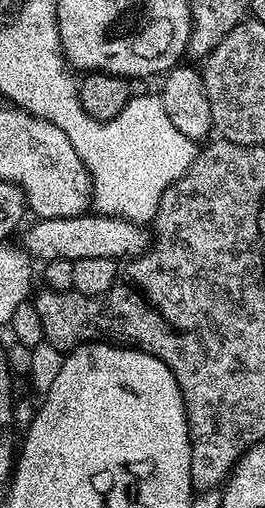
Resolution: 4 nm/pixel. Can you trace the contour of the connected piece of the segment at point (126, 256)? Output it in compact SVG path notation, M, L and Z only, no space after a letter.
M84 214L73 218L36 219L31 223L35 224L28 223L22 229L24 232L21 248L35 262L77 261L81 258L109 258L116 262L127 262L143 255L153 243L152 233L146 232L148 229L144 225L134 224L131 220L122 220L116 216Z

